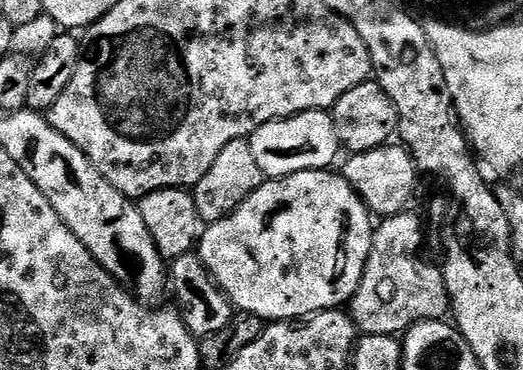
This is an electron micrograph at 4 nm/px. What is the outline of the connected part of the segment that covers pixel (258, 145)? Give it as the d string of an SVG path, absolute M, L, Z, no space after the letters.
M325 110L300 112L297 116L267 122L259 126L259 130L255 130L248 141L251 154L255 154L255 162L259 162L259 170L263 170L269 178L290 176L316 168L332 169L337 160L337 152L342 151L332 115Z

